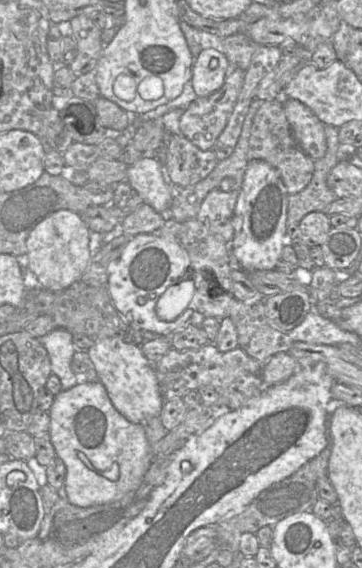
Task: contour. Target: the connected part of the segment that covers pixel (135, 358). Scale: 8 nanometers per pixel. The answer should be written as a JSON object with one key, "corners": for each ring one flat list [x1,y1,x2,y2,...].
{"corners":[[113,337,95,339,87,354,112,404,127,420,143,424,146,419,161,415,165,400,160,393,154,365,144,356,141,345]]}

